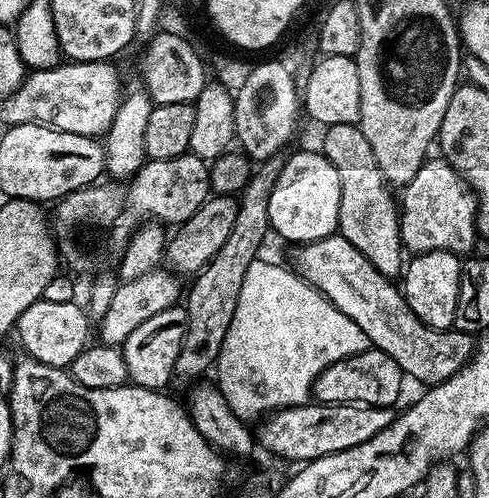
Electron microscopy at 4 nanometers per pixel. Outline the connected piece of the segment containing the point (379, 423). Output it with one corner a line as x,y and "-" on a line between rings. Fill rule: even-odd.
310,401
299,407
282,407
262,418
256,424
258,427
255,427
255,439
271,454
278,455
281,459
294,459
294,464
304,465
311,459
327,457
343,449
355,449
355,445
371,441
371,437
375,437
375,433
383,433
383,429
387,429
394,418
393,407

